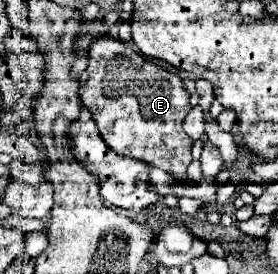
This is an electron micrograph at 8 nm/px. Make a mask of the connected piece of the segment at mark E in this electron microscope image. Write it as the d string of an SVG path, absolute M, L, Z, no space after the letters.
M99 34L89 48L89 66L79 78L79 94L113 152L143 158L175 178L185 178L193 140L183 132L181 122L191 106L183 80L177 74L145 60L131 44Z

